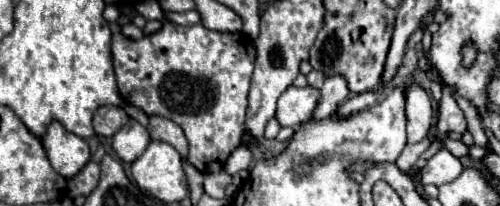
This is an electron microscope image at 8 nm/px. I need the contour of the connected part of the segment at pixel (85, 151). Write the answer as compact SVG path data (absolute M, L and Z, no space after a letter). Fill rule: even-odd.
M58 121L48 127L42 145L48 153L54 171L64 175L66 179L78 175L78 171L90 161L88 143L82 137L66 131Z

